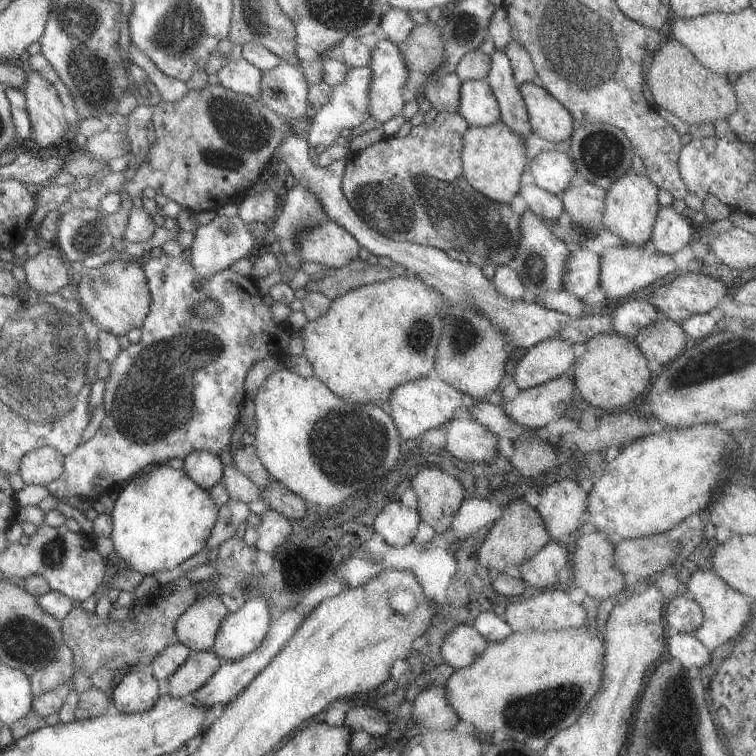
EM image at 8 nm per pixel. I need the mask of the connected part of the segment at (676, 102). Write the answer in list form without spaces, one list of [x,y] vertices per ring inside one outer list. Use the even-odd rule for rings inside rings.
[[[659,42],[659,48],[648,59],[644,68],[644,88],[650,102],[661,107],[688,125],[714,123],[725,119],[737,109],[733,87],[723,74],[708,70],[679,42]]]

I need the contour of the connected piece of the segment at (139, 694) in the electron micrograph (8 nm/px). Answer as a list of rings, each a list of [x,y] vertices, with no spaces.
[[[139,667],[129,669],[112,688],[110,702],[123,714],[145,712],[159,697],[157,680]]]

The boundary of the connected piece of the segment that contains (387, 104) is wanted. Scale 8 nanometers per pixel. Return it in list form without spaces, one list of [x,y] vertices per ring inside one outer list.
[[[385,38],[377,40],[370,52],[368,68],[372,78],[368,89],[368,117],[381,124],[400,115],[404,107],[401,90],[406,84],[408,69],[396,45]]]

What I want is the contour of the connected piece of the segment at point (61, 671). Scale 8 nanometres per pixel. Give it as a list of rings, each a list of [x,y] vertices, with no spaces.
[[[61,642],[59,648],[55,650],[55,656],[51,658],[51,662],[29,677],[31,693],[41,694],[41,692],[57,688],[59,684],[69,680],[72,671],[73,658],[71,657],[71,650],[67,648],[67,644]]]

